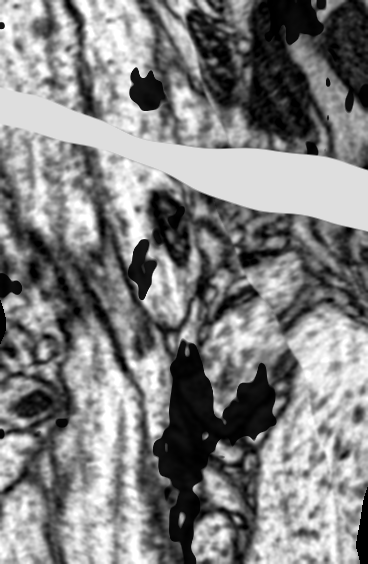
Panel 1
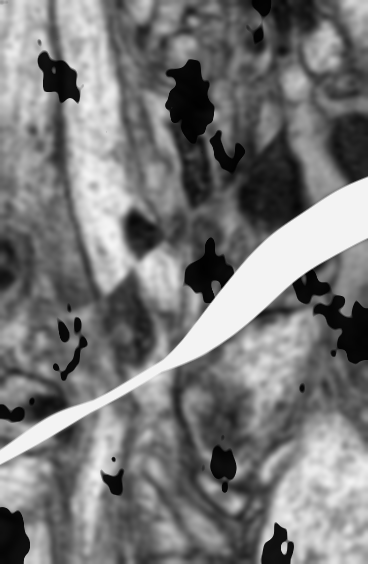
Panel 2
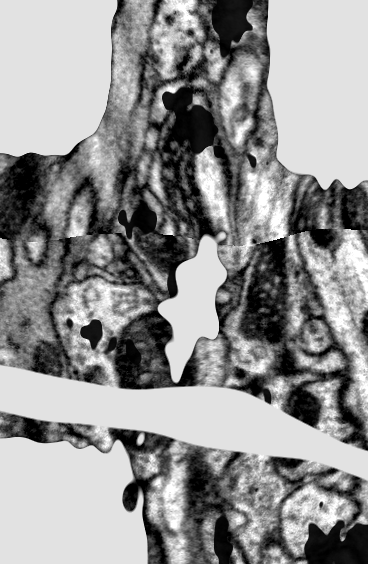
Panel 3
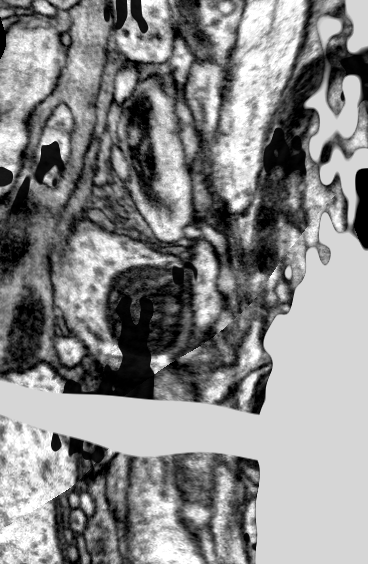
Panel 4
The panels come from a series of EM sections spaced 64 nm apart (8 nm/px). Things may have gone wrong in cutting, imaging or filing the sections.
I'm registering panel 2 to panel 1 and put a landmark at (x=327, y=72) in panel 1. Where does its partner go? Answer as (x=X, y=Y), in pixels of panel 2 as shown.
(x=324, y=165)

